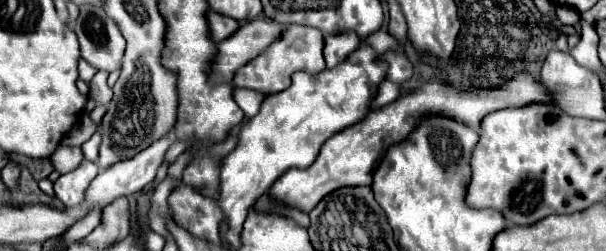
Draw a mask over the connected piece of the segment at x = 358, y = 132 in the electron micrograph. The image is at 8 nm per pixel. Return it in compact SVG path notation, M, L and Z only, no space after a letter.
M518 74L512 82L506 82L500 86L500 90L476 90L476 92L460 92L448 86L442 86L438 80L428 82L420 90L414 90L410 94L400 96L388 106L370 110L364 120L358 124L352 124L350 128L344 128L336 136L330 136L316 156L316 162L308 168L292 168L286 174L282 174L274 186L270 188L270 198L276 202L282 202L290 208L298 208L302 212L312 210L320 198L330 194L336 188L342 186L370 186L372 184L372 170L376 162L382 158L384 150L392 142L402 142L408 132L416 126L418 118L426 112L436 112L444 116L452 116L456 120L464 120L468 126L478 128L482 118L494 110L508 108L508 106L526 106L528 102L548 102L550 96L544 90L544 86L534 80L530 74Z

